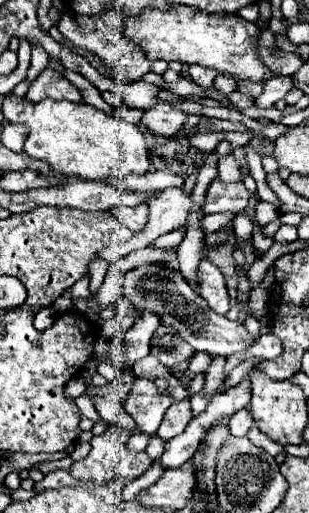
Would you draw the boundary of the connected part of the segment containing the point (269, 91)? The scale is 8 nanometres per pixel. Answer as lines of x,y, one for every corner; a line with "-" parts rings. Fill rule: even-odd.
279,75
279,77
271,77
263,83
263,93
255,99
255,107
257,109
271,109
275,105
275,101
285,99
287,91
293,87
291,77

